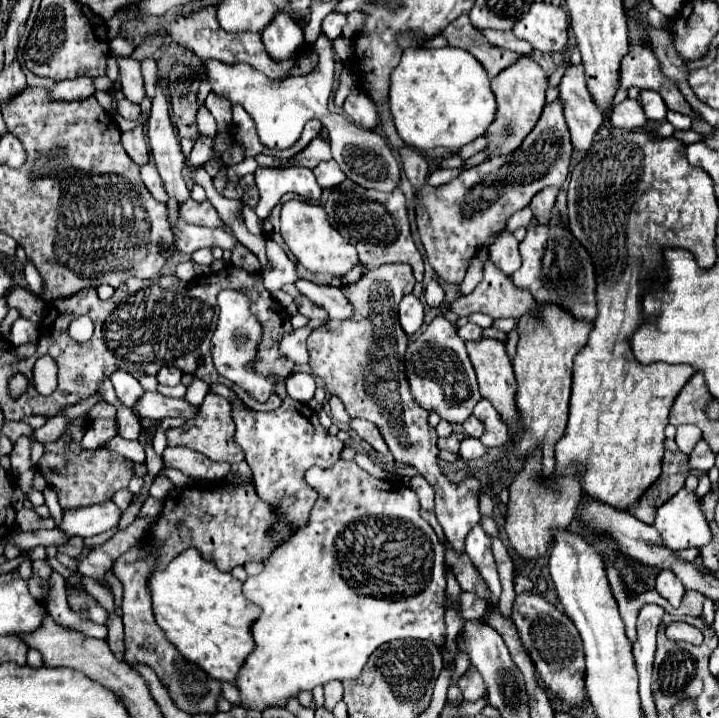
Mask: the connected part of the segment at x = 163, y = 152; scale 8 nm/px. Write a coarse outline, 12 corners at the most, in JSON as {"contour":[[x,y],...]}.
{"contour":[[158,81],[148,139],[164,189],[180,203],[184,153]]}

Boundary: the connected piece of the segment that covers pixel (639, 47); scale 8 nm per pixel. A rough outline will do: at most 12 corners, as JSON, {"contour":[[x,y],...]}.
{"contour":[[628,19],[630,53],[622,61],[620,87],[652,89],[670,111],[682,113],[682,93],[640,43],[644,27]]}

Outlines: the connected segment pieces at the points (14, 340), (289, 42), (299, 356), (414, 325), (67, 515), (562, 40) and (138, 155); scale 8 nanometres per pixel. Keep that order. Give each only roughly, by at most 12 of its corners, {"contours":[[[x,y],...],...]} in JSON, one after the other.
{"contours":[[[16,319],[10,329],[14,347],[36,341],[38,325]],[[276,13],[262,41],[274,61],[296,57],[304,33],[292,17]],[[305,326],[284,335],[282,355],[296,365],[307,363],[306,341],[312,330]],[[410,293],[400,301],[398,317],[406,335],[424,321],[424,305]],[[112,503],[64,509],[59,528],[94,537],[120,521]],[[534,3],[516,37],[538,51],[562,51],[568,17],[562,7]],[[144,124],[122,133],[122,145],[132,161],[148,163]]]}

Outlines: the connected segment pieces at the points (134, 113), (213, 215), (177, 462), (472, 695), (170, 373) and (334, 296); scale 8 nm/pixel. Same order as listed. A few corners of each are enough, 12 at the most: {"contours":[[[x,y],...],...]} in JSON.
{"contours":[[[128,99],[116,103],[116,113],[124,119],[136,121],[140,105]],[[188,199],[184,219],[230,231],[210,201]],[[166,447],[164,467],[214,481],[214,461],[188,447]],[[474,667],[460,677],[466,701],[486,697],[486,685]],[[162,367],[156,375],[162,385],[178,385],[182,371]],[[312,281],[296,287],[322,305],[330,319],[350,319],[354,309],[340,287]]]}

